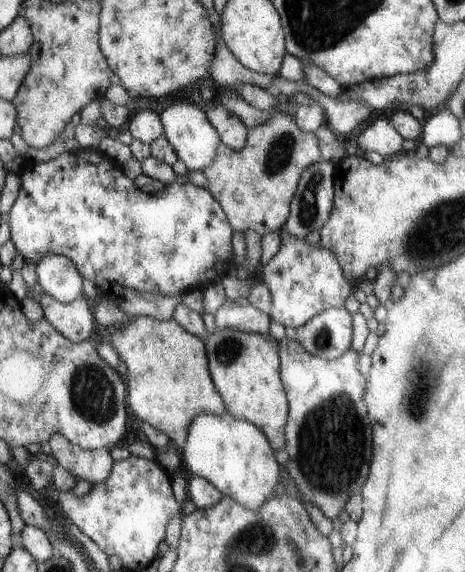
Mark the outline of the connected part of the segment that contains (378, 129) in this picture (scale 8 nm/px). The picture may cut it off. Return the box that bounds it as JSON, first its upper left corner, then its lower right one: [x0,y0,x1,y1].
[358,114,403,159]

